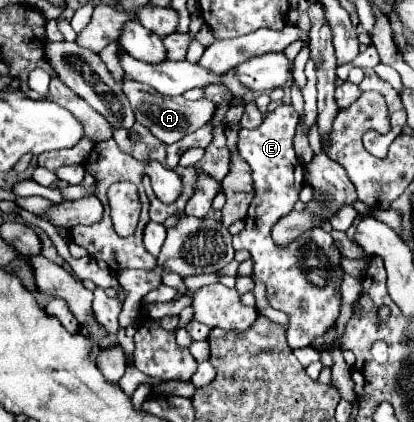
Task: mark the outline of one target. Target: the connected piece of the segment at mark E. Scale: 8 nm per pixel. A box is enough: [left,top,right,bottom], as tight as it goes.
[234,104,342,348]

